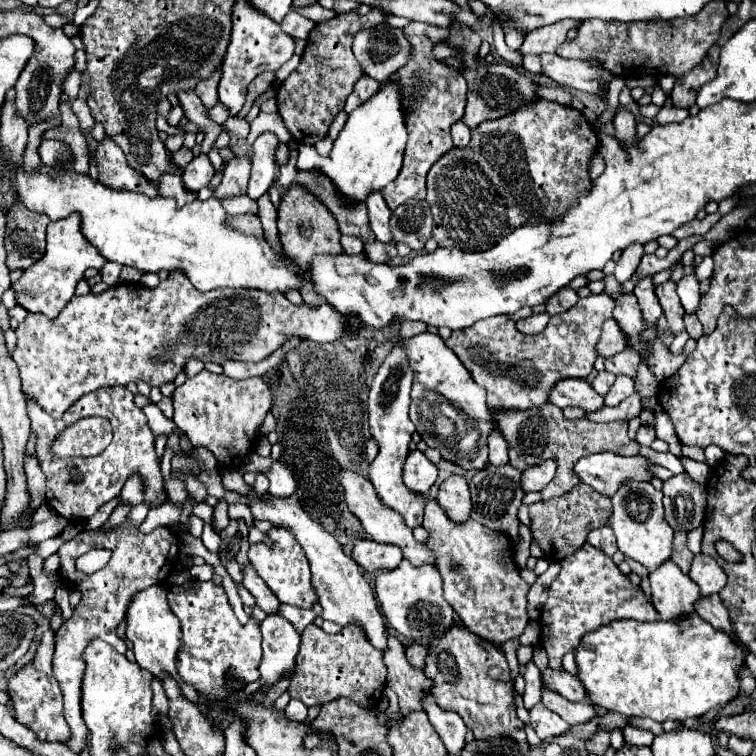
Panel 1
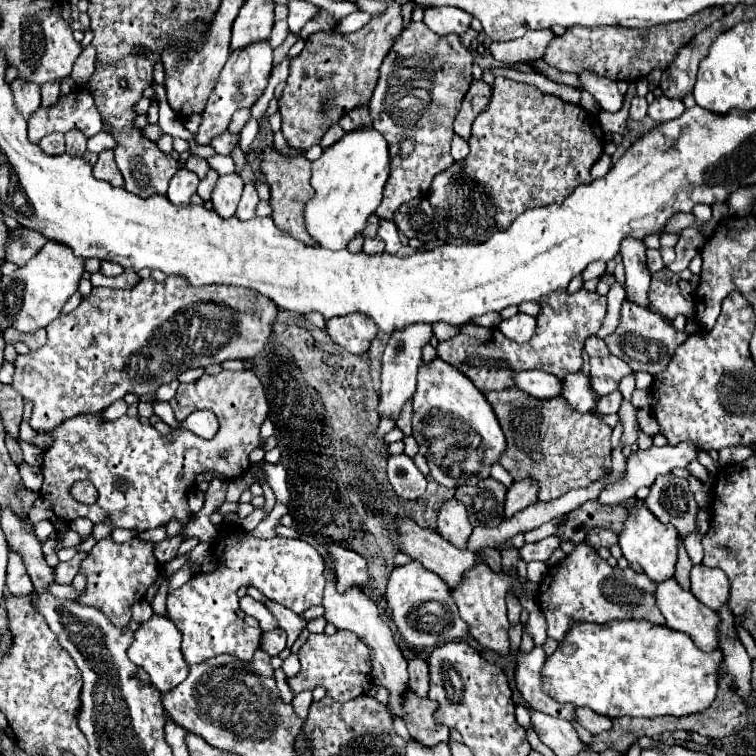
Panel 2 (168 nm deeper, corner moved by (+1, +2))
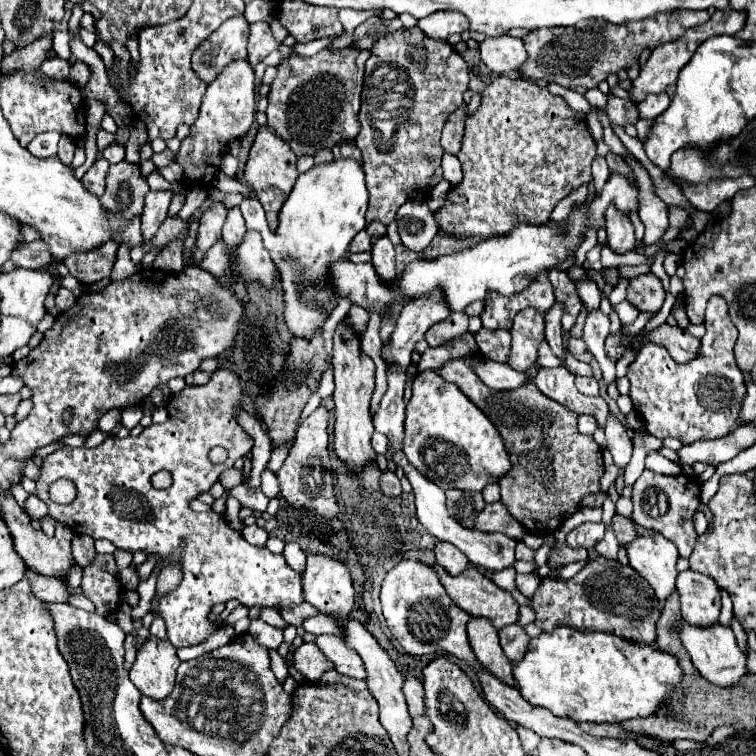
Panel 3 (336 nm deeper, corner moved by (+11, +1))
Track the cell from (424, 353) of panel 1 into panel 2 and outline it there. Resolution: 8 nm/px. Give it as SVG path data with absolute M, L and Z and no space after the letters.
M435 357L429 363L421 361L419 375L417 375L417 391L413 395L413 419L421 419L429 415L431 409L449 413L461 419L463 423L467 423L475 433L479 433L483 439L483 451L487 457L487 465L491 465L491 461L497 461L499 455L505 451L505 435L485 395L471 383L471 379L467 379L467 375L463 375L459 369L451 367L447 361L439 357Z

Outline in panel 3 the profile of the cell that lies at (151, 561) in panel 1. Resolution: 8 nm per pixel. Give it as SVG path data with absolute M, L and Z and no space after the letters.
M97 554L95 562L83 570L83 594L95 604L97 614L107 616L121 606L123 586L113 554Z

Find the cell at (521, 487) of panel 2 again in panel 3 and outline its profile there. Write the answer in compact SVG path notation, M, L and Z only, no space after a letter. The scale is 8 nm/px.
M501 502L487 504L487 506L479 512L473 528L479 530L479 532L487 532L487 534L491 534L491 532L501 532L501 534L507 534L507 536L511 536L511 538L515 538L515 540L523 540L525 528L523 528L515 518L511 518L509 512L505 512L505 510L507 510L507 508L505 508Z

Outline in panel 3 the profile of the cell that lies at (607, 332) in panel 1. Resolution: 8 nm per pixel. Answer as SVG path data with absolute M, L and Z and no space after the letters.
M569 338L567 340L567 350L581 362L591 362L593 354L585 348L585 342L581 338Z

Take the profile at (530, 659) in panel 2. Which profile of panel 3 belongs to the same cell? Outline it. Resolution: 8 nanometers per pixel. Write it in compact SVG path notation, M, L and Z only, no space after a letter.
M511 624L511 626L501 628L499 638L501 638L501 648L511 662L517 662L523 658L525 644L529 644L529 636L525 634L525 630L519 624Z

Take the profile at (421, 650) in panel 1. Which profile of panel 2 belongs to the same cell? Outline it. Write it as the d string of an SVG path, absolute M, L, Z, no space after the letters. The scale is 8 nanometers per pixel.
M413 657L407 663L409 663L409 687L419 697L427 697L427 691L429 691L429 669L427 669L427 661L423 661L421 657Z

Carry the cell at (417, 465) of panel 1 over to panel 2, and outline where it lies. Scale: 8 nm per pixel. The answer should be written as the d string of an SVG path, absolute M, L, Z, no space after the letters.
M405 453L391 455L387 459L387 473L389 473L389 481L393 489L401 493L403 499L417 499L427 489L425 475L417 469L413 459L407 457Z

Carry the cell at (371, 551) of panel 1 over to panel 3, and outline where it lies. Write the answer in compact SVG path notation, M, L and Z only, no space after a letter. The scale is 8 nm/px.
M307 556L303 574L305 602L315 606L321 614L335 614L347 618L353 608L353 584L345 564L329 556Z

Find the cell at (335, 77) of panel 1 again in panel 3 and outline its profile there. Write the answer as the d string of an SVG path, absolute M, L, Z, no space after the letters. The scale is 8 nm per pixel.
M353 46L331 52L321 50L315 56L291 56L277 66L277 78L271 82L267 124L287 142L297 158L315 156L321 148L333 148L341 142L353 142L359 134L359 98L363 88L365 61L370 50L355 50Z

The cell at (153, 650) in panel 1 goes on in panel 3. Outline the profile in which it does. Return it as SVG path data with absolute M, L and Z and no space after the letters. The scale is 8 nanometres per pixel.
M149 638L137 652L137 660L131 668L131 682L143 696L153 700L165 700L175 686L175 674L181 660L175 654L173 644L159 638Z

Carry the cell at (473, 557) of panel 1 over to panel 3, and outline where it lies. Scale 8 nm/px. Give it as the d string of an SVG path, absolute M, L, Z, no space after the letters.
M471 618L467 624L469 644L477 656L477 660L483 664L487 672L491 672L495 678L499 678L507 686L515 686L515 678L511 674L511 662L503 654L499 646L499 636L493 624L487 618Z

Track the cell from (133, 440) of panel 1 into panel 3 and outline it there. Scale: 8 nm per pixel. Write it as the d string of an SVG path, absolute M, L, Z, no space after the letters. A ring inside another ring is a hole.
M217 370L217 372L213 372L213 376L211 376L211 380L209 380L209 384L205 384L205 386L185 386L179 394L173 394L171 396L171 400L169 400L169 404L167 404L167 410L169 410L169 420L165 422L165 424L151 424L149 428L145 428L139 436L127 436L127 438L117 438L117 436L109 436L101 446L97 446L97 448L61 448L61 450L57 450L57 452L53 452L53 454L49 454L47 458L45 458L45 462L43 462L43 466L41 466L41 478L39 478L39 482L37 482L37 496L49 506L49 516L51 518L55 518L57 522L61 522L61 524L65 524L67 528L71 528L75 534L87 534L87 536L91 536L91 538L95 538L95 540L99 540L99 538L105 538L105 540L109 540L109 542L113 542L115 544L115 548L121 548L121 550L127 550L127 552L139 552L139 550L143 550L147 556L159 556L159 560L161 562L167 562L167 564L163 564L163 566L169 566L169 564L179 564L181 566L181 572L183 572L183 580L181 580L181 584L175 588L175 590L171 590L171 592L167 592L167 594L163 594L163 598L159 598L159 604L157 604L157 612L159 612L159 616L165 620L165 626L167 626L167 634L169 634L169 640L171 640L171 644L175 646L175 648L183 648L183 646L195 646L195 644L201 644L209 634L213 634L215 632L215 628L213 628L213 624L209 622L209 610L211 610L211 606L213 604L217 604L217 602L229 602L229 600L239 600L239 602L243 602L245 606L253 606L253 604L259 604L259 606L267 606L267 608L283 608L283 606L291 606L291 604L301 604L303 602L303 586L301 586L301 574L297 574L297 572L293 572L289 566L287 566L287 562L285 562L285 558L283 558L283 554L271 554L267 548L257 548L257 546L251 546L249 542L245 542L243 540L243 536L241 534L237 534L237 532L233 532L231 528L229 528L229 524L223 520L223 515L219 515L213 510L205 511L205 512L193 512L191 508L189 508L189 502L193 500L193 498L197 498L199 494L203 494L203 492L207 492L217 480L219 480L219 474L223 472L223 470L227 470L227 468L231 468L233 466L233 462L237 460L237 458L243 458L243 456L247 456L249 454L249 450L251 450L251 446L253 446L253 440L251 440L251 436L237 424L237 420L235 420L235 408L239 408L241 406L241 386L239 386L239 378L235 376L235 374L231 374L231 372L227 372L227 370ZM215 446L223 446L225 450L227 450L227 460L223 462L223 464L211 464L211 460L209 460L209 450L211 448L215 448ZM159 470L169 470L171 472L171 476L173 476L173 486L171 488L167 488L167 490L157 490L157 488L153 488L151 486L151 476L155 474L155 472L159 472ZM59 478L67 478L67 480L71 480L73 484L75 484L75 488L77 488L77 498L71 502L71 504L65 504L65 506L59 506L59 504L55 504L51 498L49 498L49 486L55 482L55 480L59 480Z

